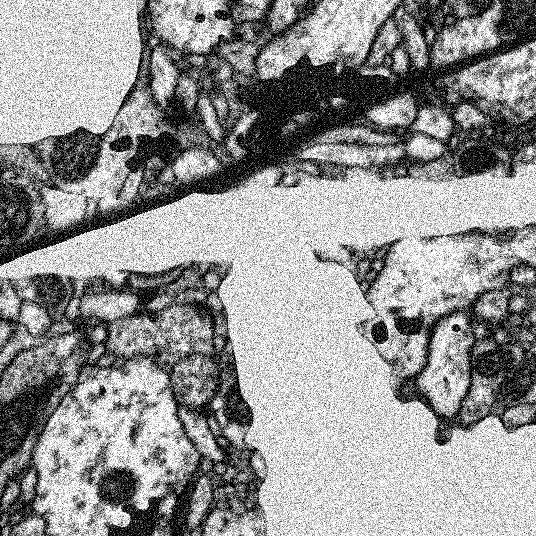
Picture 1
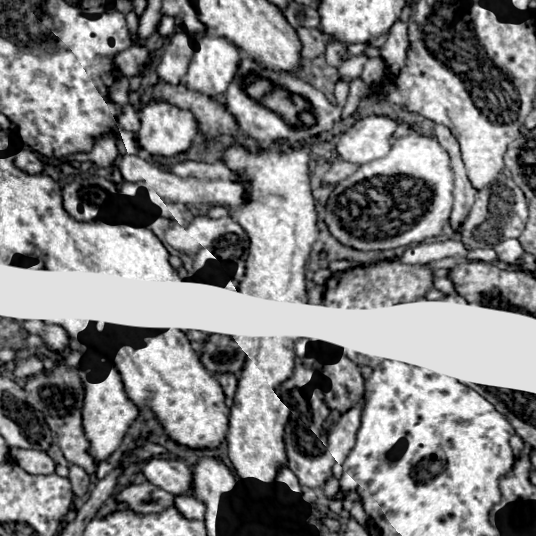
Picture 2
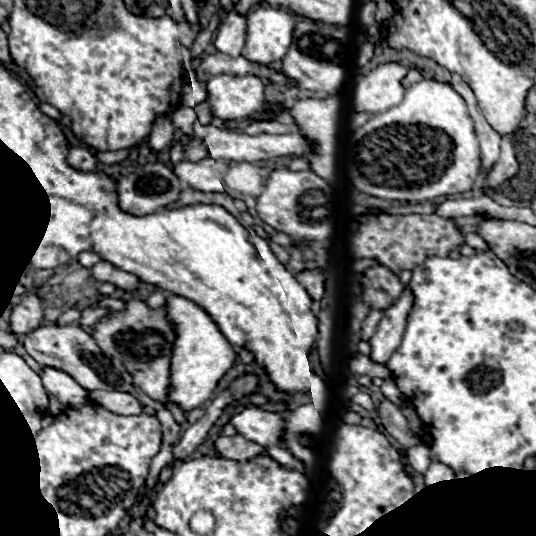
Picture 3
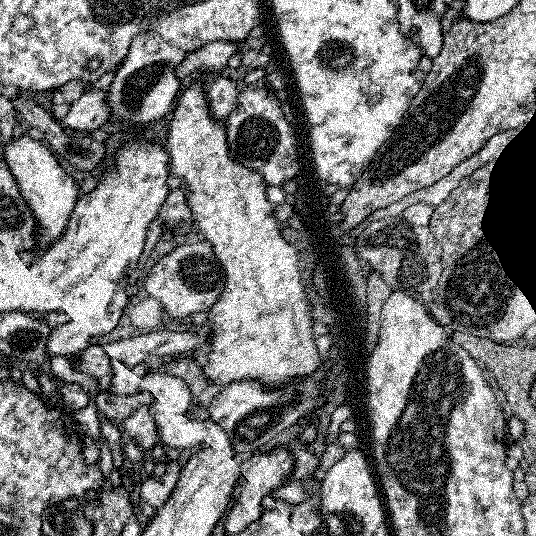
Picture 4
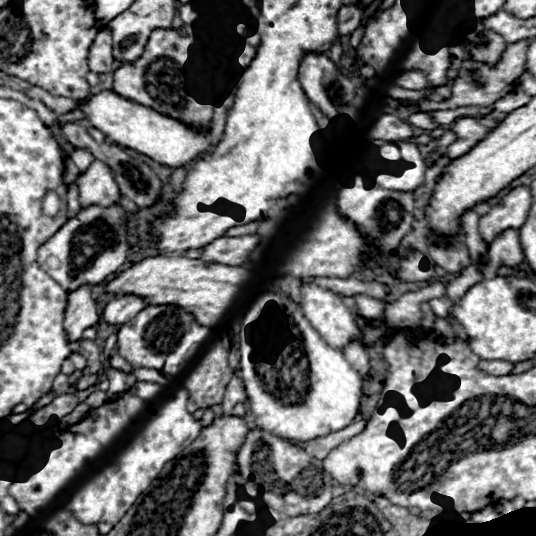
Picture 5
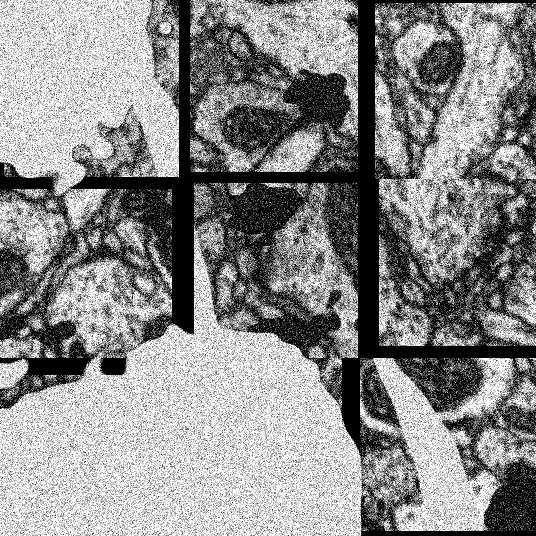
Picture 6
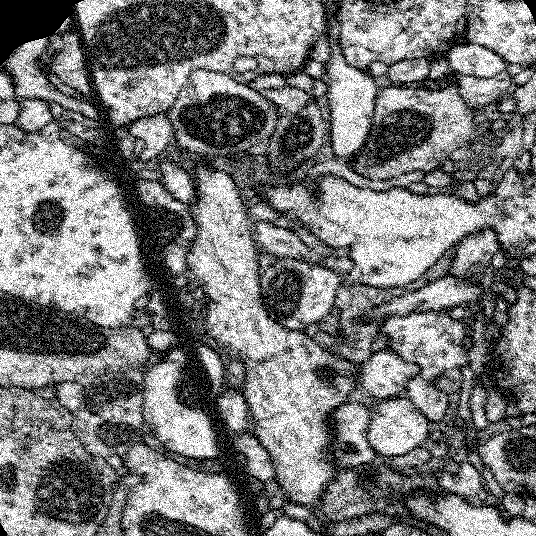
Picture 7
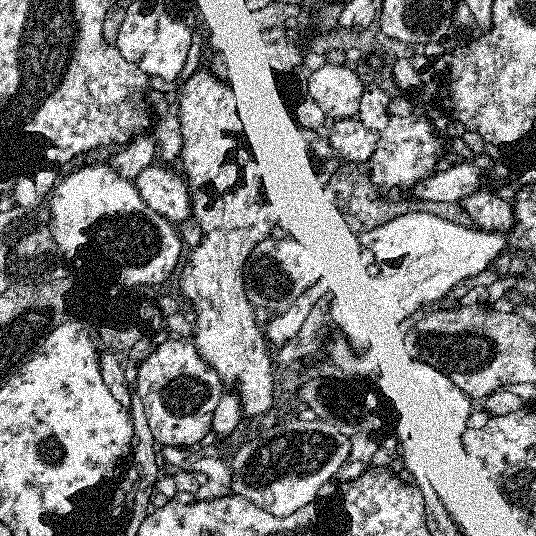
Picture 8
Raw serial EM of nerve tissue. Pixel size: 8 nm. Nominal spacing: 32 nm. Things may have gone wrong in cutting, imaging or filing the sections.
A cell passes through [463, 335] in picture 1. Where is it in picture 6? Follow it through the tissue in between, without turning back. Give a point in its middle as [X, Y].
[86, 196]

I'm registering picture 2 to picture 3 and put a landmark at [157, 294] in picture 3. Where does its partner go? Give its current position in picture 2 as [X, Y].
[78, 349]

